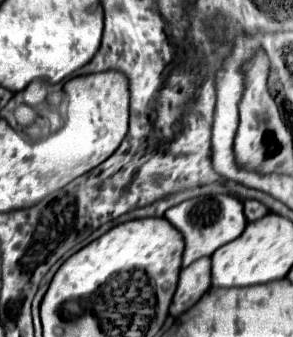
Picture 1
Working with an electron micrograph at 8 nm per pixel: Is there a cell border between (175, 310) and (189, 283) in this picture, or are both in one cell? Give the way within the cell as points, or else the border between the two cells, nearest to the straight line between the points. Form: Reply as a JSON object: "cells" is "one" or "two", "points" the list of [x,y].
{"cells":"one","points":[[183,299]]}

